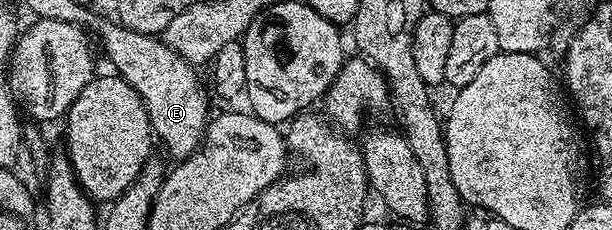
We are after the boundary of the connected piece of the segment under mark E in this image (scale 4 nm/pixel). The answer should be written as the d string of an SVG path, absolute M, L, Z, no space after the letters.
M110 20L98 22L97 36L101 39L110 62L117 67L114 68L116 75L122 76L137 91L139 98L143 98L143 106L149 115L149 125L153 128L156 143L160 147L162 144L166 154L174 156L174 161L184 160L201 144L205 125L211 119L210 97L207 92L205 97L205 92L201 89L198 69L171 51L157 36L139 34L135 30L124 28L120 22Z

